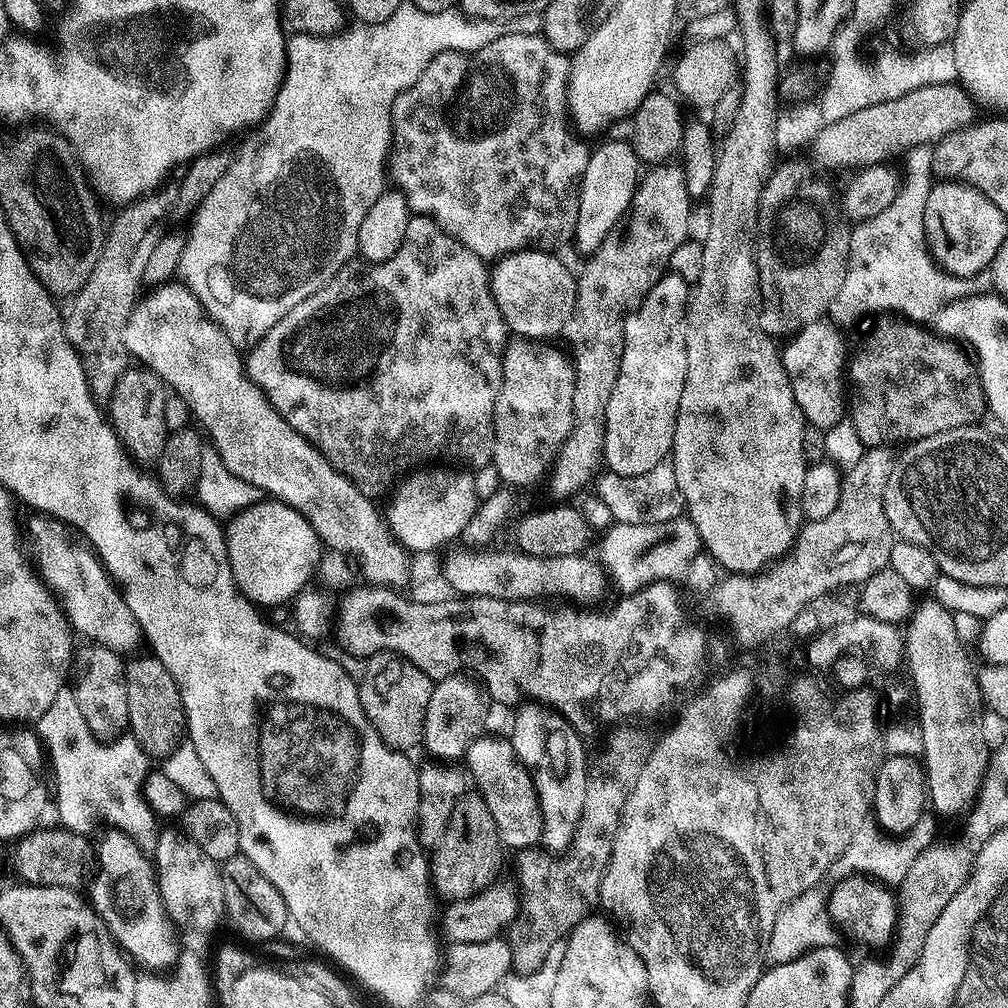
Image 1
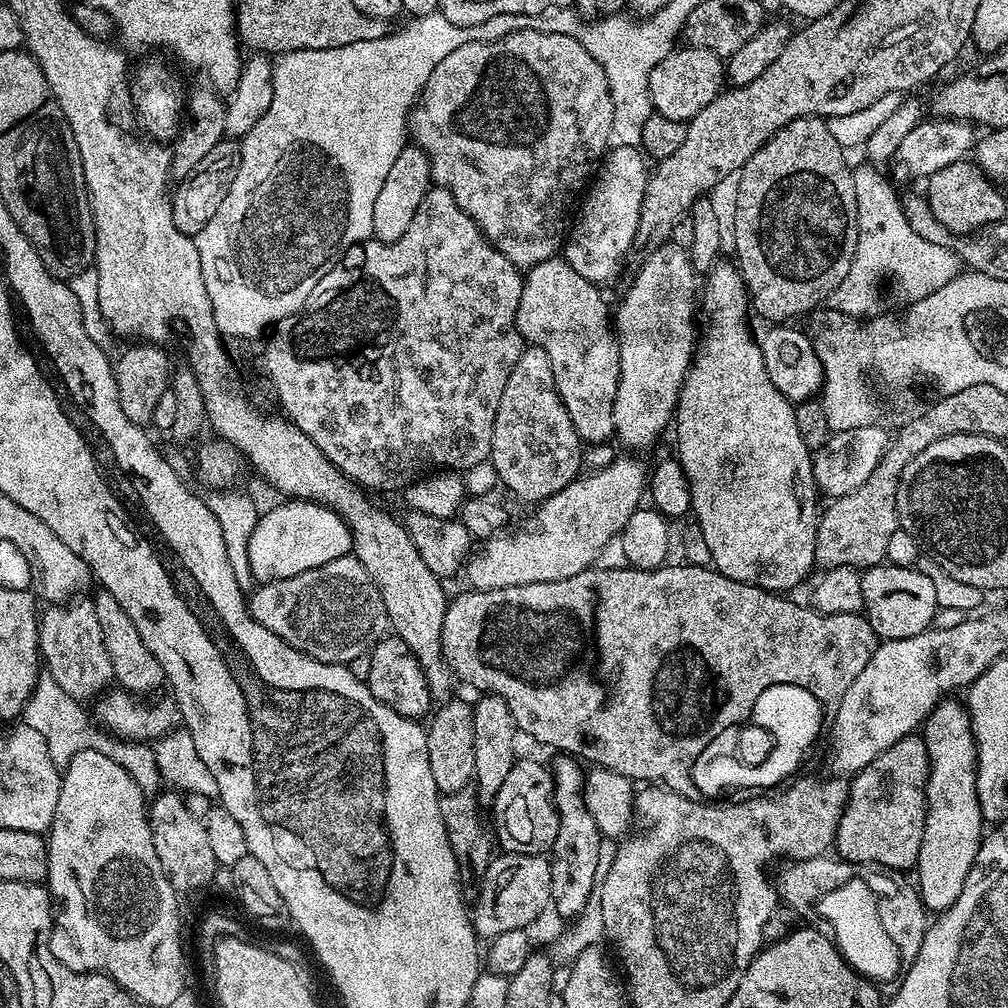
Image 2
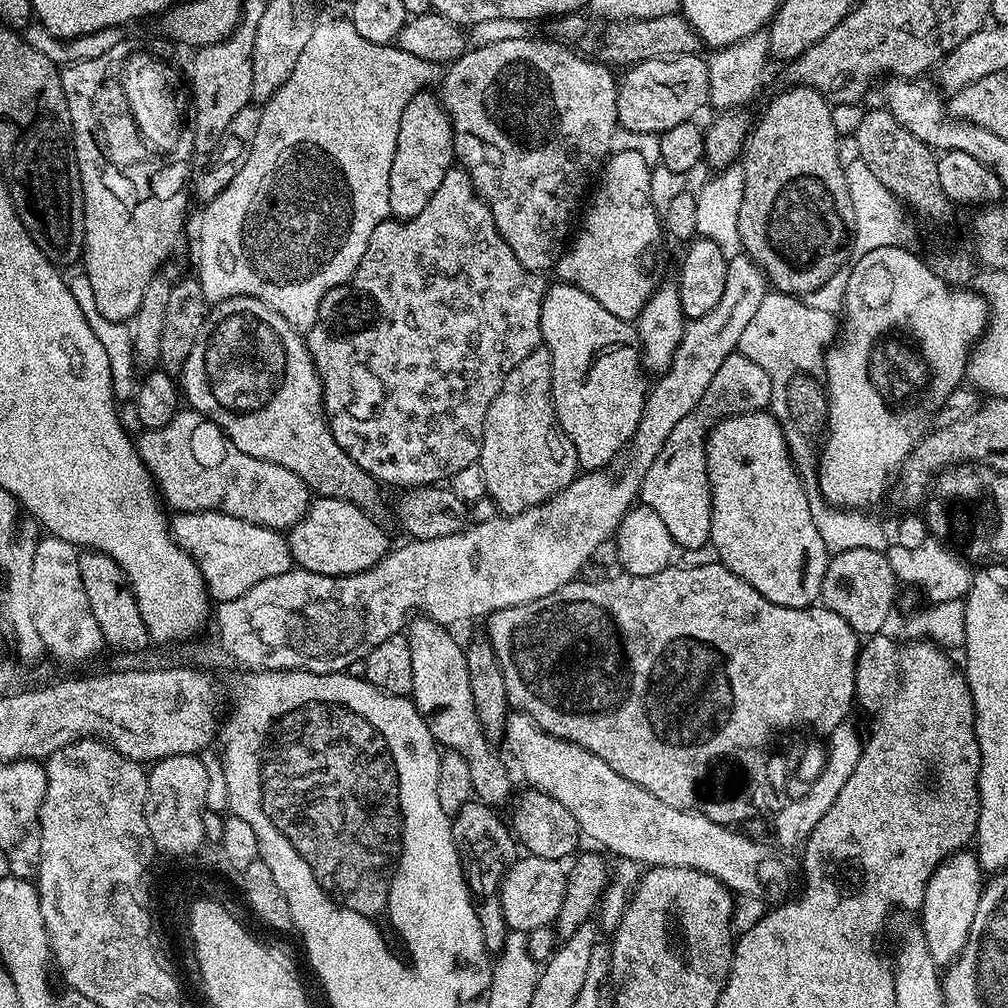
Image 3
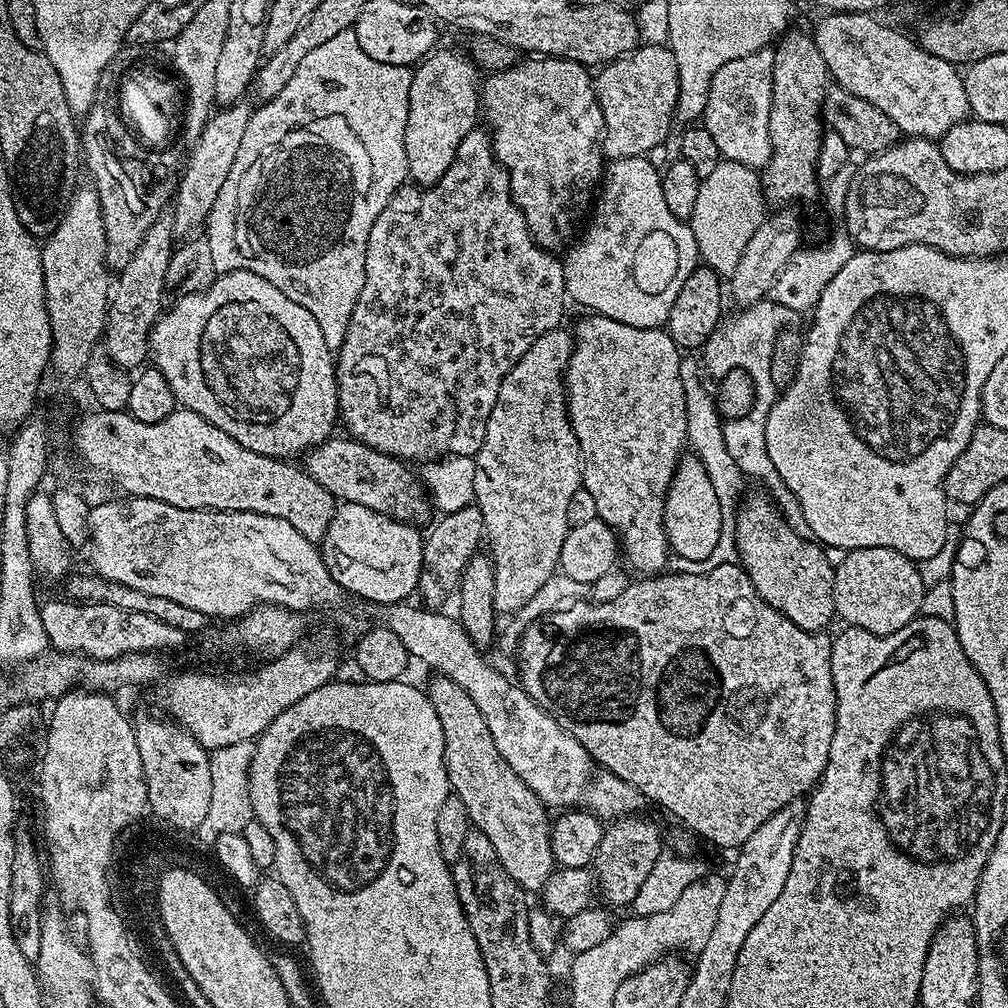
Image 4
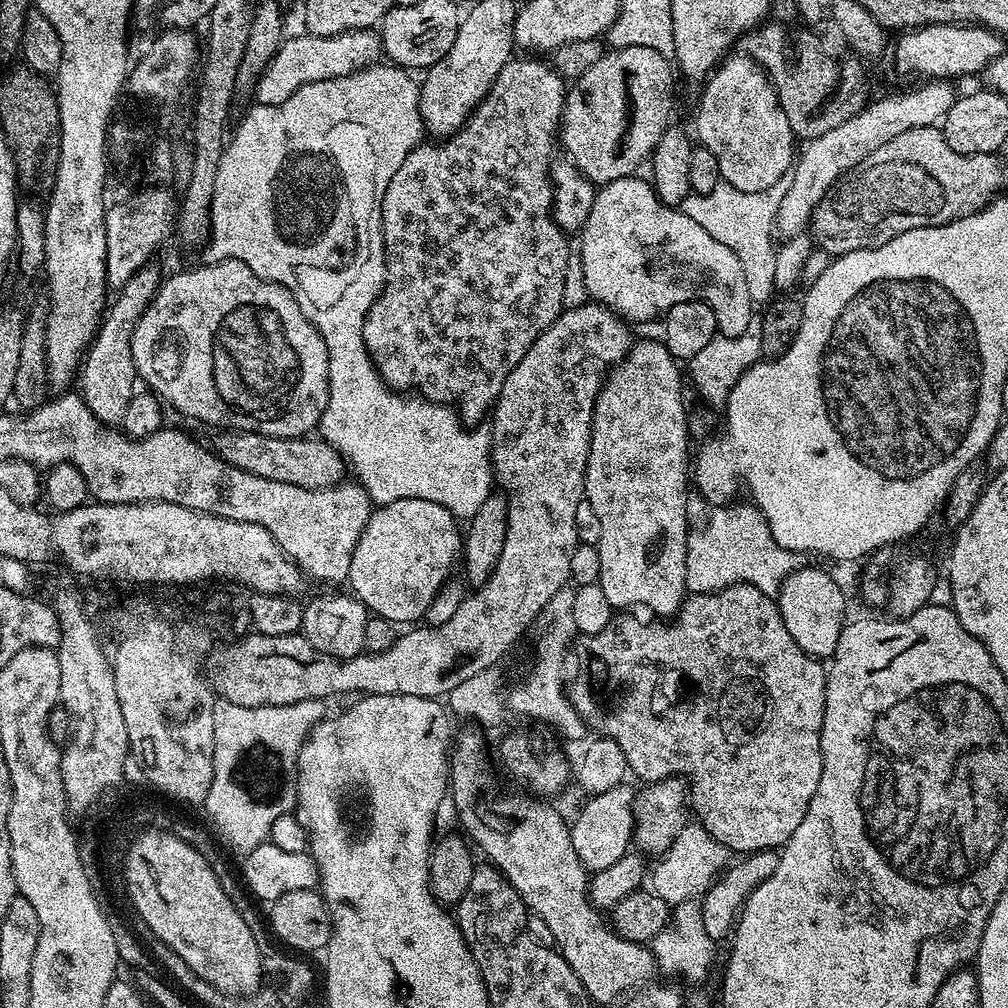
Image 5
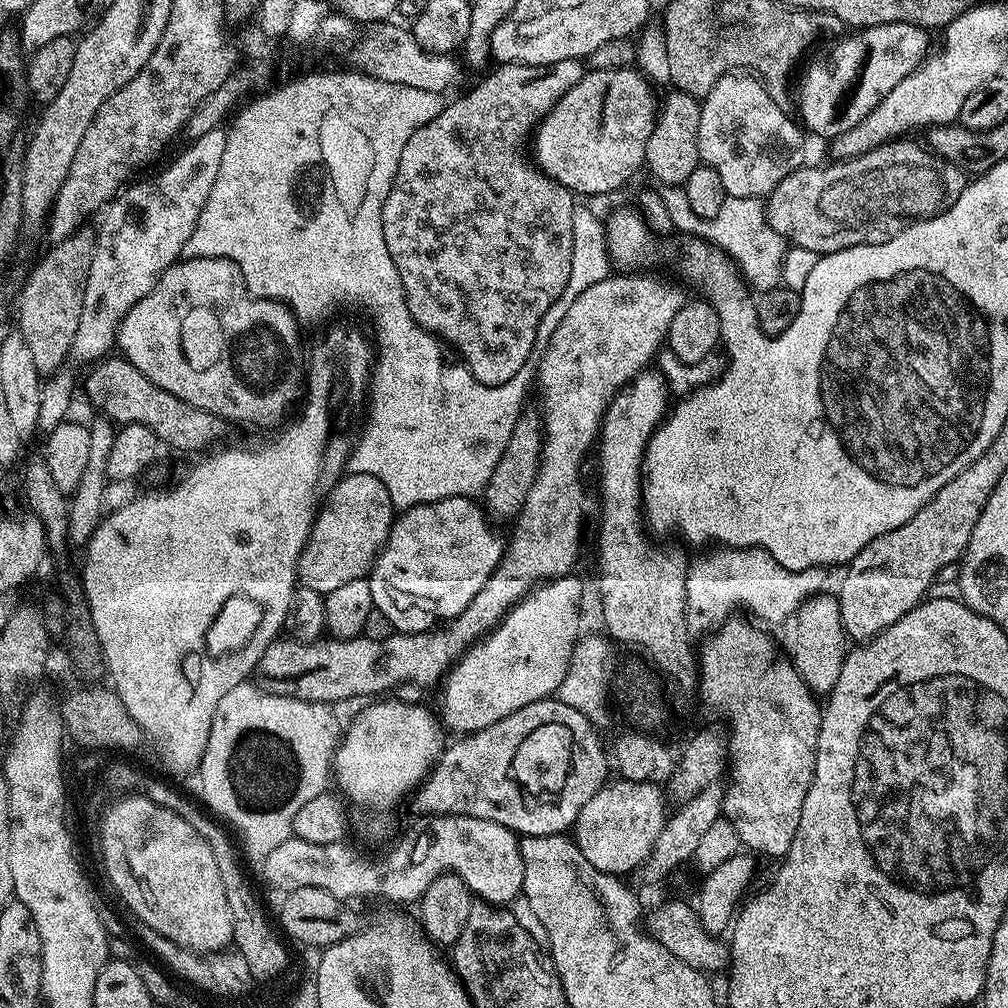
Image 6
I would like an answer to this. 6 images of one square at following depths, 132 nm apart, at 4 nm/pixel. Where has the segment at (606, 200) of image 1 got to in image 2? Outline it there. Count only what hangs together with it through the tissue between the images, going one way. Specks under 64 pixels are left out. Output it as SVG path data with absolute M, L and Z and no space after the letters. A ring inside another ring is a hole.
M612 148L600 161L562 249L562 258L586 282L605 286L619 274L624 255L631 250L636 232L641 231L640 215L649 175L650 168L640 148Z

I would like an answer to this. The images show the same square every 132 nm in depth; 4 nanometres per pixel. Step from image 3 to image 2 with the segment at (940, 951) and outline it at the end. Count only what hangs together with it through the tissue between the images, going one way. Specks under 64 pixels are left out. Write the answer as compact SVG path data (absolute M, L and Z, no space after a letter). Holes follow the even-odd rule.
M956 698L941 700L922 725L922 739L928 751L928 782L922 846L918 850L914 873L920 879L920 900L932 914L945 912L954 906L954 902L958 902L958 894L962 894L962 886L966 886L966 878L974 866L981 839L986 832L986 821L976 789L976 739L972 733L972 720L968 716L967 707L961 701L959 704L952 699Z

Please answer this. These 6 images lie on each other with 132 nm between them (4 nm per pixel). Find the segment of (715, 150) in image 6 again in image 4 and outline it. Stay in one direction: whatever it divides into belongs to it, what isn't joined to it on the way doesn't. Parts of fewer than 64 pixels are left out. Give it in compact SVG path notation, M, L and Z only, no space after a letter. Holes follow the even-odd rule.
M764 47L756 53L742 56L718 68L709 82L708 100L702 117L702 126L713 135L723 159L744 163L760 170L768 164L772 147L769 140L770 102L773 101L773 64L774 50Z

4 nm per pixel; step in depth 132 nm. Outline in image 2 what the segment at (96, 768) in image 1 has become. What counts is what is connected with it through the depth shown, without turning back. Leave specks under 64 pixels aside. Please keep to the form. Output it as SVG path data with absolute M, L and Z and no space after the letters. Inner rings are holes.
M41 674L36 680L36 689L30 694L22 713L23 723L28 724L44 739L44 751L47 759L53 760L57 766L66 766L82 750L92 748L110 757L130 778L144 791L145 797L152 798L161 791L162 781L155 761L155 750L144 742L125 742L120 738L113 738L107 731L101 730L90 721L90 716L84 713L85 705L75 700L62 686L54 682L54 678Z

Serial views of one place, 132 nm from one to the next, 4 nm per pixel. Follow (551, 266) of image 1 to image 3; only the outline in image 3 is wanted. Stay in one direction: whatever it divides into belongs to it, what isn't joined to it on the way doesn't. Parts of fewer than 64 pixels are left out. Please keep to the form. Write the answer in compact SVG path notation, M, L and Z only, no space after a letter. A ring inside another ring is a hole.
M556 282L544 294L540 339L543 347L550 350L552 359L552 405L556 411L556 422L570 442L574 442L577 465L584 470L607 469L608 463L612 459L615 461L632 443L638 422L644 416L644 402L650 391L649 385L644 385L646 368L641 359L637 329L629 321L610 314L602 302L594 302L586 290Z

